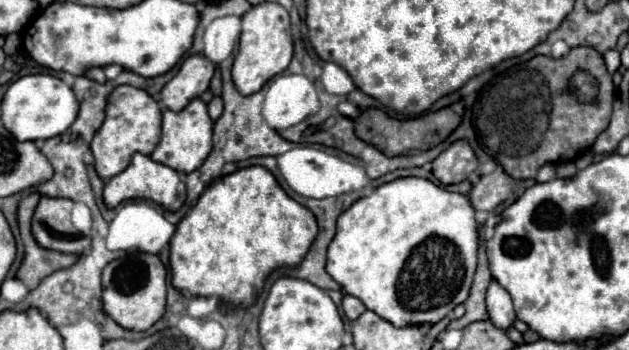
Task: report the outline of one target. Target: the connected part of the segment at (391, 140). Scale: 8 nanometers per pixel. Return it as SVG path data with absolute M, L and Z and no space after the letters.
M366 108L354 120L354 132L360 140L376 146L386 156L400 156L412 148L428 150L434 144L440 144L442 140L446 140L456 130L458 124L460 124L460 116L452 108L428 112L428 114L424 114L420 118L412 118L412 120L396 120L396 118L390 118L386 112L382 112L380 108Z

